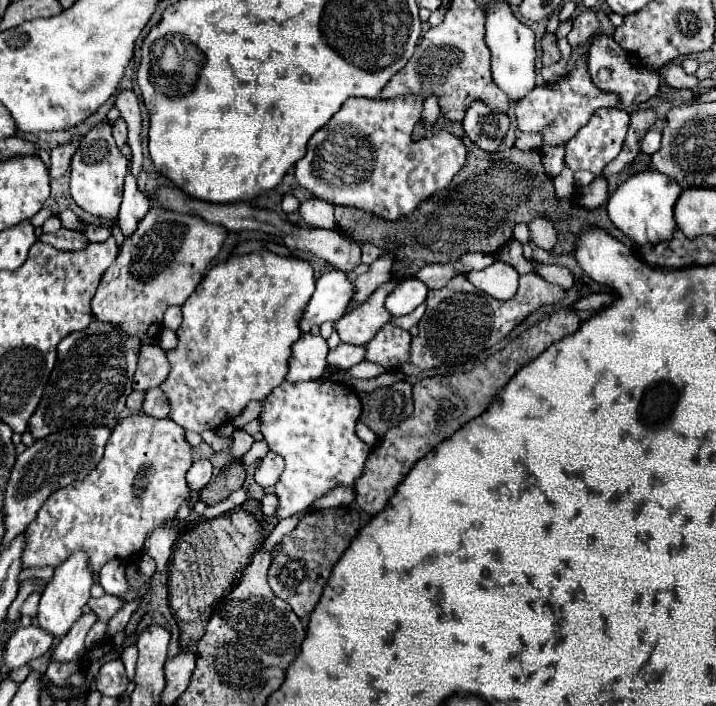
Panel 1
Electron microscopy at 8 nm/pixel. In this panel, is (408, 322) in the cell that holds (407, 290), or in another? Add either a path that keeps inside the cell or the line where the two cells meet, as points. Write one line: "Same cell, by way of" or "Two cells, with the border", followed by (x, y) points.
Two cells, with the border (392, 317), (403, 317), (409, 315), (411, 314), (411, 312), (414, 312), (421, 304), (426, 302)

